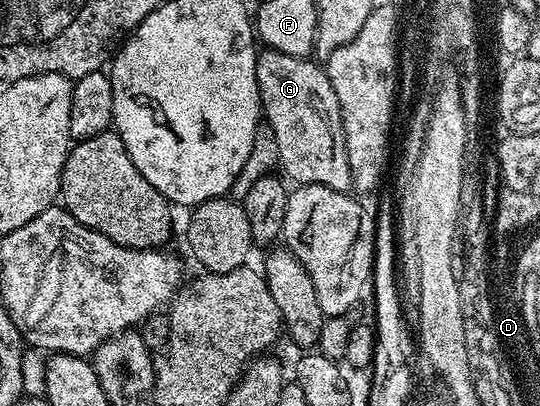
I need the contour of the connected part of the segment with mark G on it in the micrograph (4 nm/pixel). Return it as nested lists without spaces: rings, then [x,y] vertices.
[[[271,47],[262,49],[255,59],[260,107],[264,119],[273,128],[277,139],[279,166],[282,173],[296,185],[320,183],[334,190],[348,191],[352,185],[349,168],[348,148],[345,144],[344,126],[341,120],[340,101],[326,69],[314,59],[289,57],[287,53],[277,52]]]

